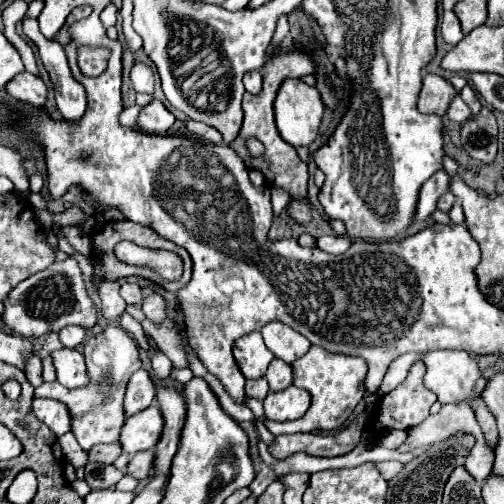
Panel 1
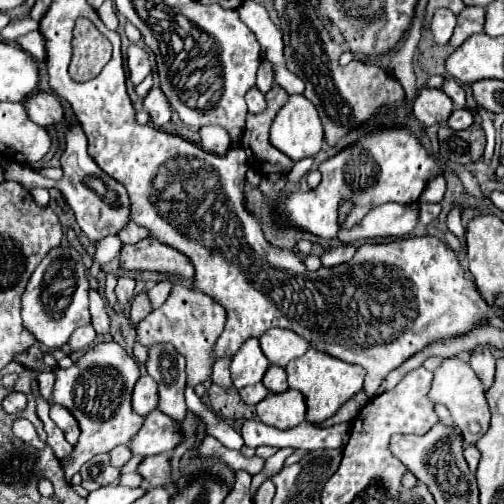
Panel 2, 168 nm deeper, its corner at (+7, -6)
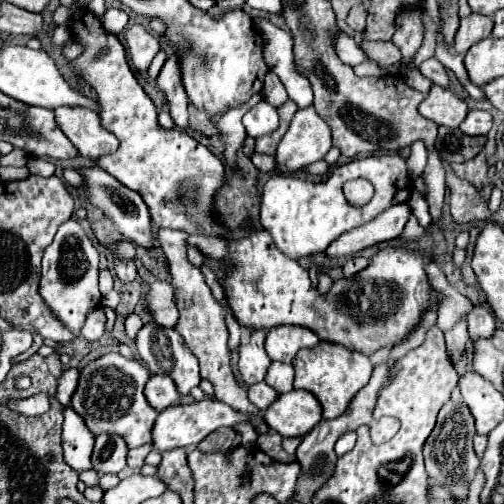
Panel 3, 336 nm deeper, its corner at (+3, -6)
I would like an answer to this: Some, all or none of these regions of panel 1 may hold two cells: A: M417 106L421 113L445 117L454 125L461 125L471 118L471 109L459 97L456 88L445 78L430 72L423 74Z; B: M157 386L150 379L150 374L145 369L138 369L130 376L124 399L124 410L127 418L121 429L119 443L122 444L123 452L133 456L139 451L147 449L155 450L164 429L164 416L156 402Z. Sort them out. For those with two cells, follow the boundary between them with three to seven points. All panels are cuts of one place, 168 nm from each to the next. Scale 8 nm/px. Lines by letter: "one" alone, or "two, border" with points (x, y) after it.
A: two, border (457, 92), (450, 101), (444, 114), (445, 116)
B: two, border (155, 401), (146, 408), (127, 416)

